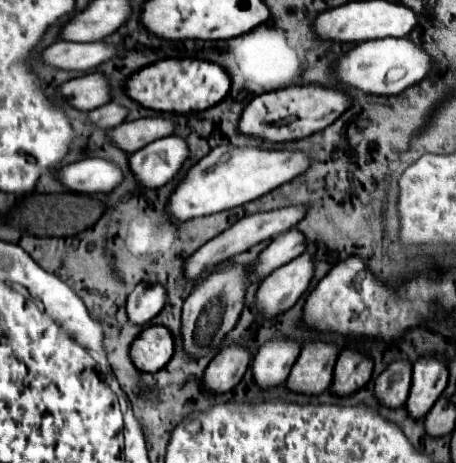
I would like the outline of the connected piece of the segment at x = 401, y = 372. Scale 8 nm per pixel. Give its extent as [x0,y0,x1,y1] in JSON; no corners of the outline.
[374,361,412,409]

